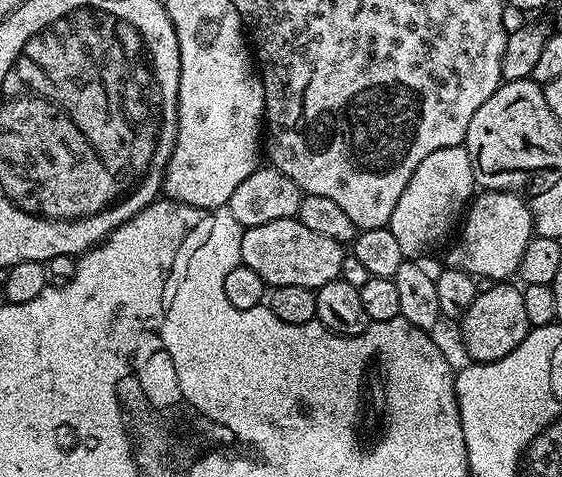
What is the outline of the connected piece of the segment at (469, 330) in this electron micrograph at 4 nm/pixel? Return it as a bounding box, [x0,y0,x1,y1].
[462,282,531,364]

